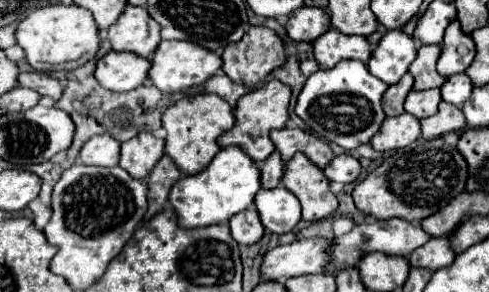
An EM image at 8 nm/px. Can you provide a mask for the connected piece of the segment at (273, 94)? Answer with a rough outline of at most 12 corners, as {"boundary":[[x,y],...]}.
{"boundary":[[269,81],[237,101],[221,147],[241,145],[257,163],[275,151],[291,89]]}

